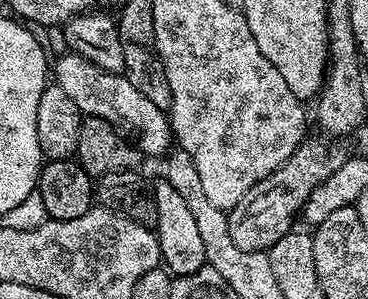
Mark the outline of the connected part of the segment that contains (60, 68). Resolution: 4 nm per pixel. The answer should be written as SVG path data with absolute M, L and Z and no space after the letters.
M73 52L65 53L59 56L55 66L53 63L52 78L57 86L68 92L68 96L74 101L76 108L82 110L83 115L103 118L122 132L130 130L129 141L137 146L143 155L162 153L165 155L171 149L172 131L167 111L156 108L152 100L146 99L137 88L132 88L125 73L113 74L84 60L84 56Z

